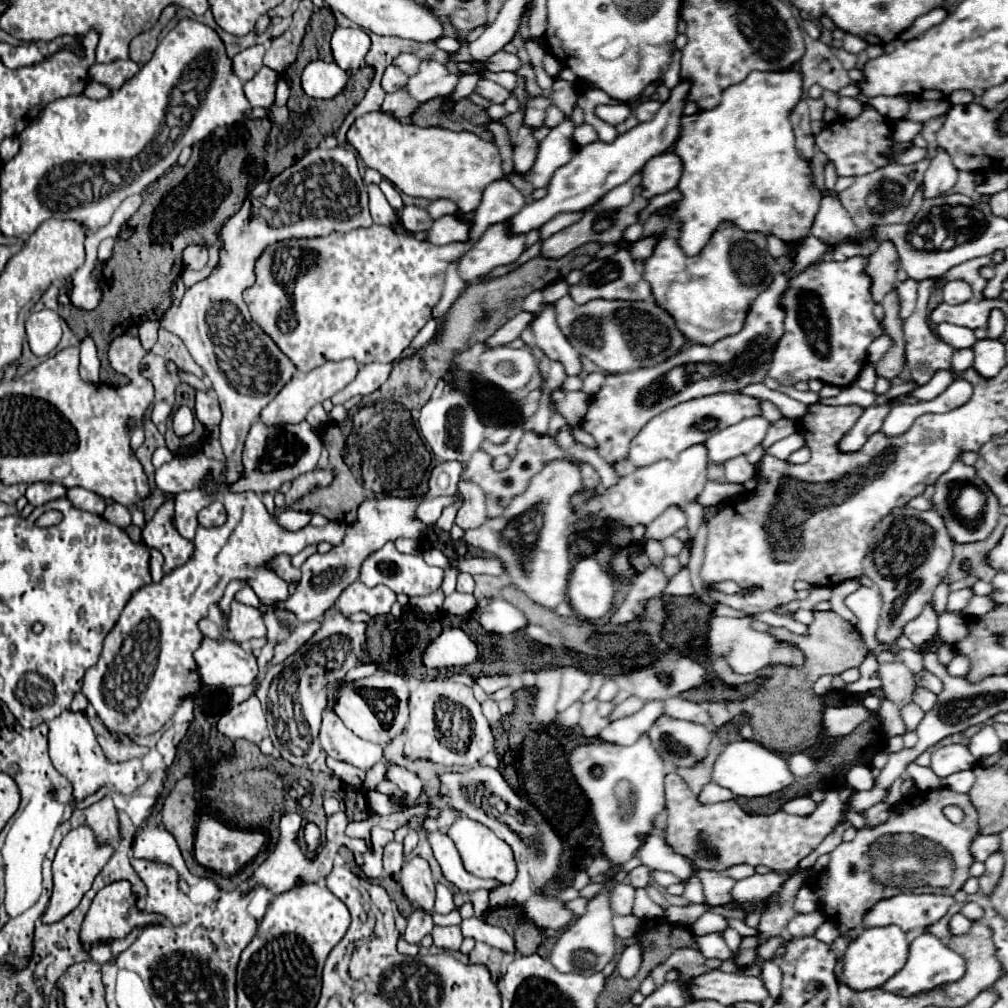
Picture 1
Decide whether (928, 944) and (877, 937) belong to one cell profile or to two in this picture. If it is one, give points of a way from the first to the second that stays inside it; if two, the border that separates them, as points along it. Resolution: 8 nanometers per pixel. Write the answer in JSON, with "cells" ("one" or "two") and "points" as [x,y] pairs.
{"cells":"two","points":[[883,987],[883,984],[891,976],[897,974],[907,963],[911,938]]}

